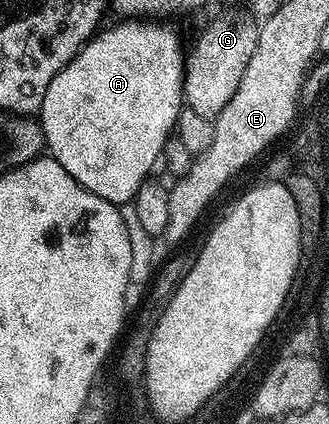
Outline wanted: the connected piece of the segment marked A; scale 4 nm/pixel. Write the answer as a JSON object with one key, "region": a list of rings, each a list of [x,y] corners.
{"region":[[[125,18],[120,22],[121,24],[113,24],[110,28],[102,27],[100,31],[96,33],[92,38],[85,41],[85,45],[75,53],[75,55],[71,58],[71,62],[67,62],[67,66],[63,66],[63,70],[59,70],[59,74],[55,74],[55,78],[51,78],[51,86],[47,86],[47,94],[43,94],[43,106],[41,107],[39,113],[39,123],[41,126],[41,133],[45,136],[45,148],[47,149],[48,155],[52,157],[52,159],[57,160],[59,162],[59,166],[63,166],[63,170],[67,170],[67,174],[71,174],[71,178],[75,178],[75,182],[79,182],[85,187],[87,190],[91,190],[91,194],[99,194],[99,198],[103,198],[107,202],[111,202],[115,205],[127,204],[132,201],[134,194],[139,190],[139,186],[142,184],[144,180],[150,175],[149,172],[153,167],[157,164],[157,159],[161,156],[161,151],[165,148],[165,139],[168,136],[172,137],[174,135],[175,129],[177,127],[177,119],[179,118],[179,114],[181,113],[183,107],[183,93],[185,91],[185,57],[186,53],[181,52],[181,44],[177,41],[177,36],[172,32],[171,29],[168,28],[168,23],[165,22],[150,22],[148,19],[141,18]]]}

